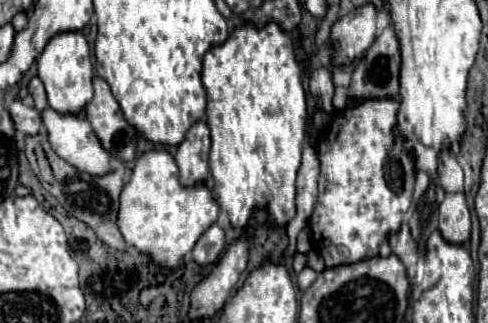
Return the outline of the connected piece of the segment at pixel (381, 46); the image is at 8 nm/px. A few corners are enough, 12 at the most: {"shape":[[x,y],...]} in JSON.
{"shape":[[393,21],[363,53],[333,107],[395,97],[401,53]]}

